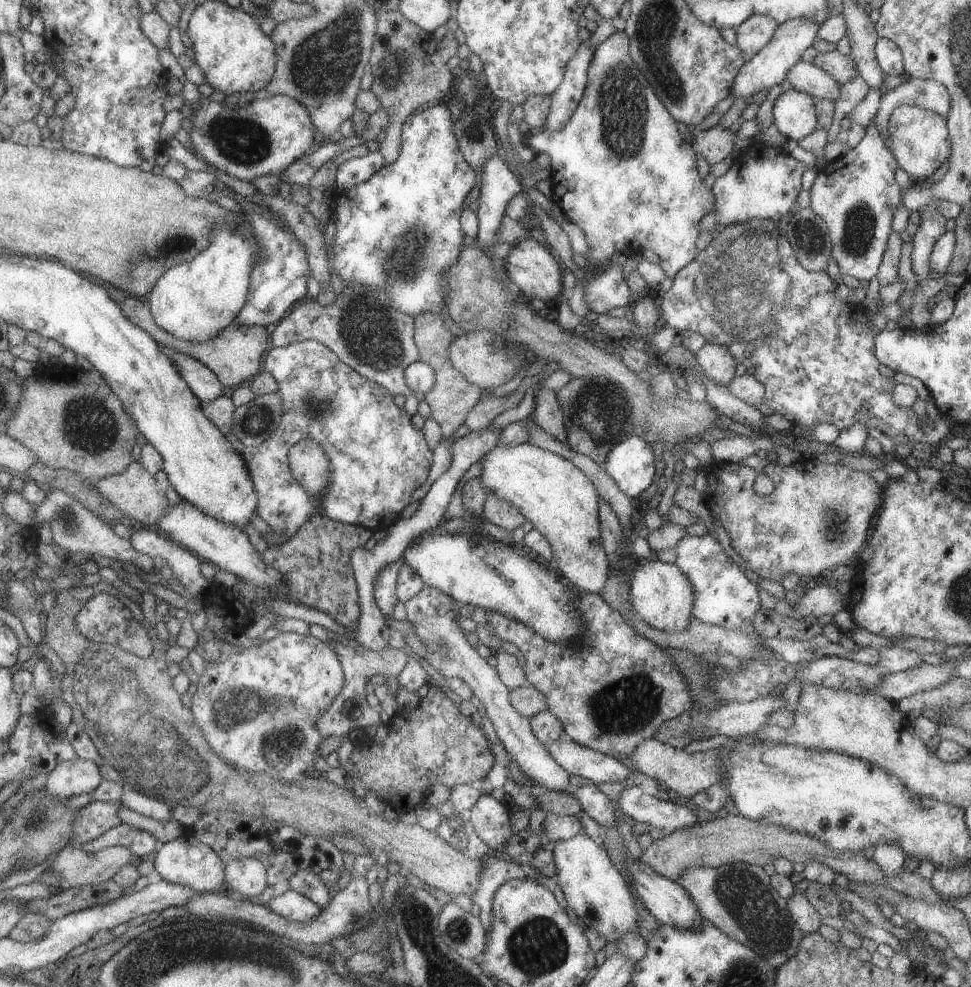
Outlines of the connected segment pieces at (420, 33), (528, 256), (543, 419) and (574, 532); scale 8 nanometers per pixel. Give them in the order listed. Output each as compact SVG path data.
M383 10L376 12L376 29L372 40L368 67L372 76L370 91L377 97L380 105L388 112L389 126L385 130L385 137L379 144L377 152L383 157L384 164L390 165L396 160L400 149L400 128L402 122L412 115L421 104L425 102L446 101L451 96L453 88L453 79L456 73L447 67L447 60L457 54L457 41L453 37L453 32L447 30L442 39L435 40L431 33L420 29L416 24L409 22L399 11Z
M531 236L516 241L516 246L508 250L507 256L502 259L502 267L507 278L516 286L521 294L529 296L531 300L539 298L549 302L554 296L563 293L561 272L557 262L553 260L549 250L537 243Z
M541 387L535 397L531 420L547 434L565 443L566 430L563 426L562 410L552 389Z
M529 442L515 446L497 445L484 454L481 462L480 485L487 494L494 494L510 502L521 516L532 524L550 544L554 556L554 568L581 592L597 593L603 588L610 568L602 547L598 519L597 491L591 481L568 460L540 449Z

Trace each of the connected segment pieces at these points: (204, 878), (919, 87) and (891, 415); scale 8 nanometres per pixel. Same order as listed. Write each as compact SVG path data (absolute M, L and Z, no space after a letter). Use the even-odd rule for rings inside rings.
M187 833L175 840L163 843L150 858L157 874L168 883L187 885L198 893L220 892L220 885L224 879L224 864L209 846L197 842Z
M910 78L880 97L875 120L881 138L888 137L885 120L897 105L917 105L936 112L939 116L947 116L950 109L950 96L947 89L936 80Z
M750 218L749 221L735 223L735 225L725 225L712 240L705 246L703 250L699 250L695 258L691 259L689 264L683 266L677 271L675 278L670 282L667 290L658 294L660 297L658 301L659 321L663 325L671 326L679 330L692 330L698 332L703 336L707 344L719 345L725 347L736 360L737 363L742 364L746 373L751 375L755 380L758 380L764 386L764 400L763 403L769 406L771 410L783 418L789 420L792 426L799 425L802 428L808 426L814 428L818 424L827 422L833 424L837 430L848 429L853 423L861 423L866 427L874 427L885 434L893 445L912 443L928 443L939 442L943 436L947 436L949 432L950 419L941 417L933 420L927 415L924 418L918 418L911 407L895 406L891 400L891 391L895 382L892 379L885 378L879 371L878 366L880 362L874 355L874 336L875 333L881 329L880 322L872 319L871 314L868 313L866 307L862 302L856 305L851 305L841 301L833 293L836 283L827 275L827 271L807 272L801 268L799 261L795 260L795 251L788 244L787 238L784 234L776 229L777 222L767 221L764 218ZM861 403L867 404L867 410L861 410Z

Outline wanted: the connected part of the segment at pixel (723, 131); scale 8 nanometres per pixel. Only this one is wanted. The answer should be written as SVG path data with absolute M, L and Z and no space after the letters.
M717 124L704 130L694 127L690 131L694 139L694 147L708 165L722 161L729 153L733 154L736 138L729 127L726 128Z

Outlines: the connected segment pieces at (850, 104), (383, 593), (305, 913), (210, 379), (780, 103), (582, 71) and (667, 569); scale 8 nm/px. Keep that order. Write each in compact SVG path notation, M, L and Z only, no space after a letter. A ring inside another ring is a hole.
M858 73L840 86L838 100L833 103L833 116L829 120L825 145L834 142L839 129L846 122L846 114L862 100L868 89L866 82Z
M398 559L380 569L379 574L376 575L374 601L385 618L391 617L393 606L398 601L395 594L395 587L401 565L402 560Z
M293 890L285 891L276 897L271 897L266 903L269 910L290 921L300 923L311 922L322 911L314 902L306 896Z
M159 345L160 351L172 362L179 376L189 390L200 400L209 402L221 394L227 394L219 379L203 363L188 354L171 350L167 345Z
M793 87L780 93L773 101L772 123L788 139L801 140L819 124L814 99Z
M586 40L581 42L576 53L567 61L558 89L550 95L550 107L543 129L558 131L570 121L587 84L586 72L593 51L594 48Z
M656 558L638 561L631 568L628 583L633 611L649 626L667 632L677 632L687 626L691 617L694 594L688 577L675 563L662 563Z

